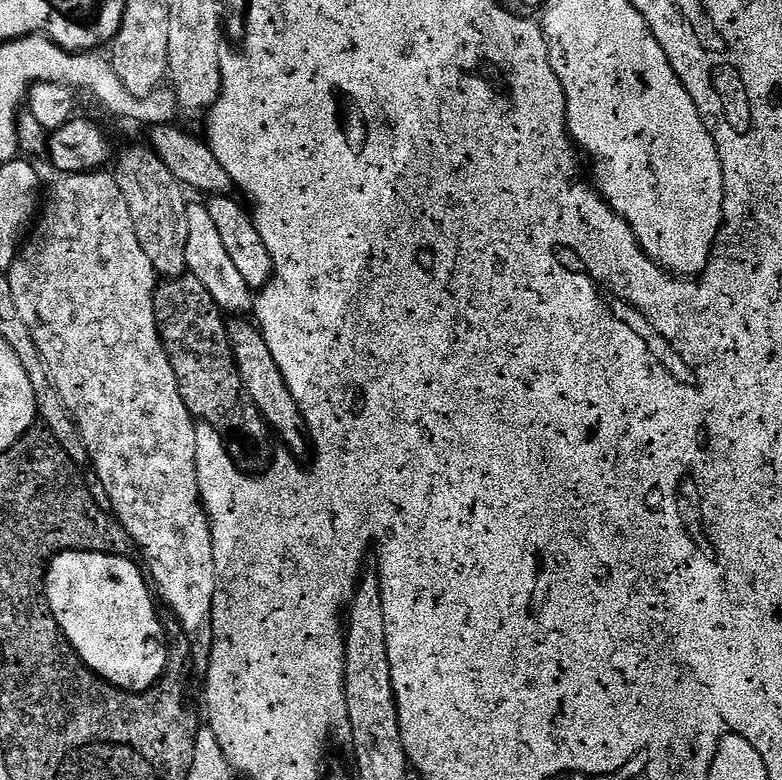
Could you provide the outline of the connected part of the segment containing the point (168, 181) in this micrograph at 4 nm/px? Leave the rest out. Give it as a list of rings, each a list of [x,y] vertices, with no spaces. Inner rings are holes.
[[[128,148],[121,152],[114,167],[116,185],[122,190],[126,208],[130,212],[134,232],[146,258],[157,275],[164,278],[180,278],[185,275],[185,248],[187,232],[184,229],[183,209],[180,204],[185,191],[172,172],[157,158]],[[150,158],[150,160],[149,160]],[[184,193],[184,194],[183,194]]]

